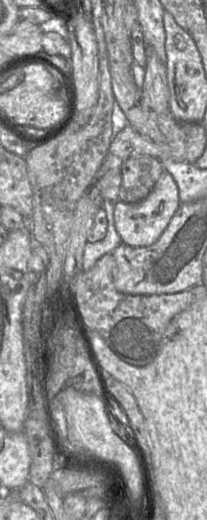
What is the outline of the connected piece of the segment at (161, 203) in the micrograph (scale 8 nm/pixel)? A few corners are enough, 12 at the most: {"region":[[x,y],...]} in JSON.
{"region":[[161,175],[145,199],[117,202],[122,243],[146,247],[181,203],[177,184]]}

